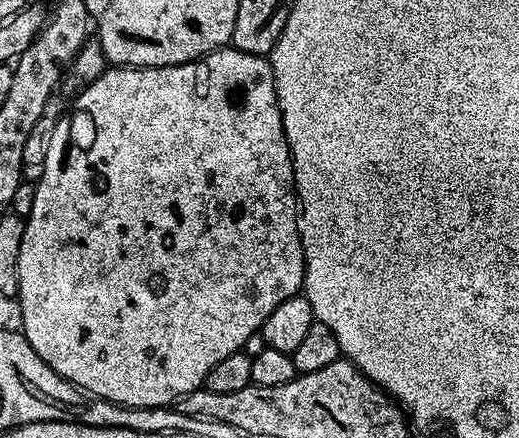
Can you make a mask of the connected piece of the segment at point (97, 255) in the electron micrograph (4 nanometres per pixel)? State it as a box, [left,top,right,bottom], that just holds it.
[18,47,304,409]

